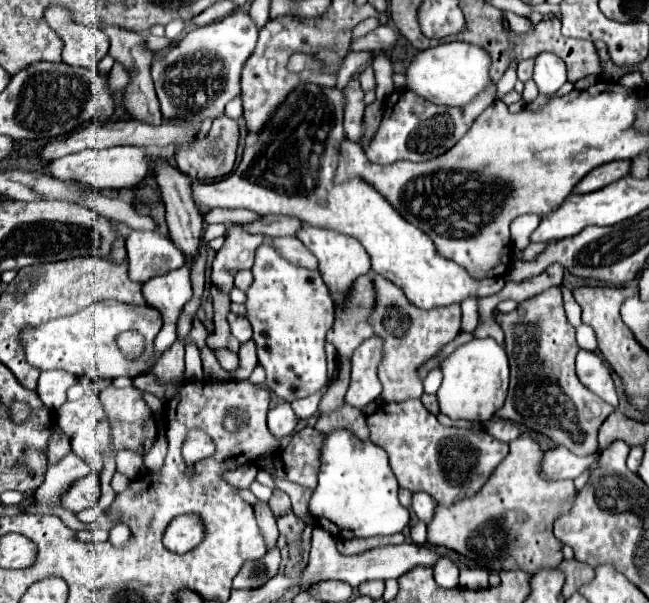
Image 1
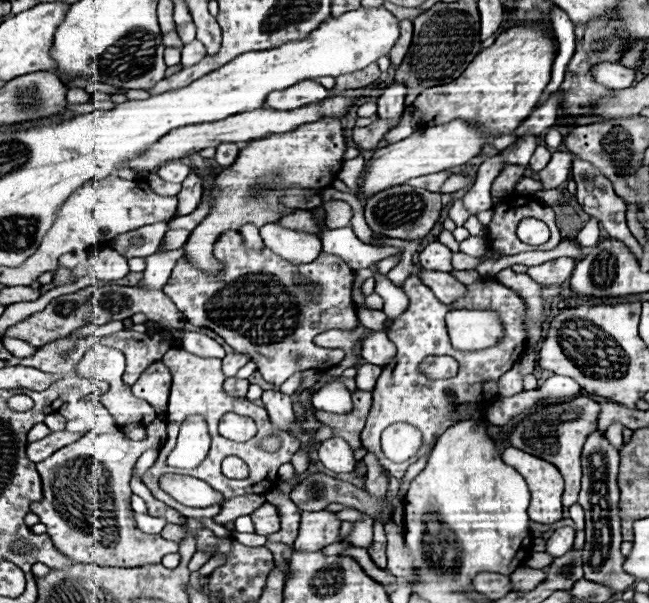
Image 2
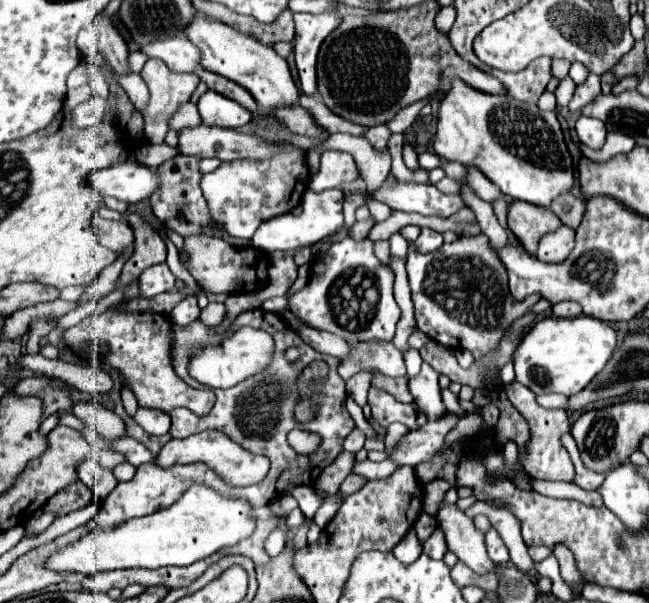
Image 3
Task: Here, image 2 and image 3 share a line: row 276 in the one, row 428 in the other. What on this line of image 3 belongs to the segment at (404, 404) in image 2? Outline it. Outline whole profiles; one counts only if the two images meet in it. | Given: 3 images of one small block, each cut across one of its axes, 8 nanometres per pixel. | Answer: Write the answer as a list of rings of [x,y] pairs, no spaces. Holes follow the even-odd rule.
[[[372,386],[370,394],[368,394],[368,406],[372,408],[372,418],[384,428],[388,428],[394,422],[408,426],[408,430],[418,428],[414,406],[398,402],[392,394],[388,394],[384,390],[378,390]]]

